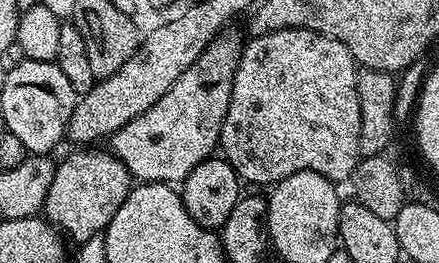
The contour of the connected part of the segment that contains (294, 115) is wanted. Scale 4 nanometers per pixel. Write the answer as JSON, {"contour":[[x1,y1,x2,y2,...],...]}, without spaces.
{"contour":[[274,30,268,34,260,34,252,37,243,47,243,53,239,56,237,72,233,76,233,92,229,100,227,115,223,121,223,127,219,133,222,157,230,162,231,167,239,175,244,183,247,182,269,182,276,184,283,178,302,170,312,170,321,176,330,178,336,184,350,179,355,173,355,167,361,161,359,152,359,137,361,136,361,104,357,100,357,63,355,57,330,34,318,34,316,30]]}

